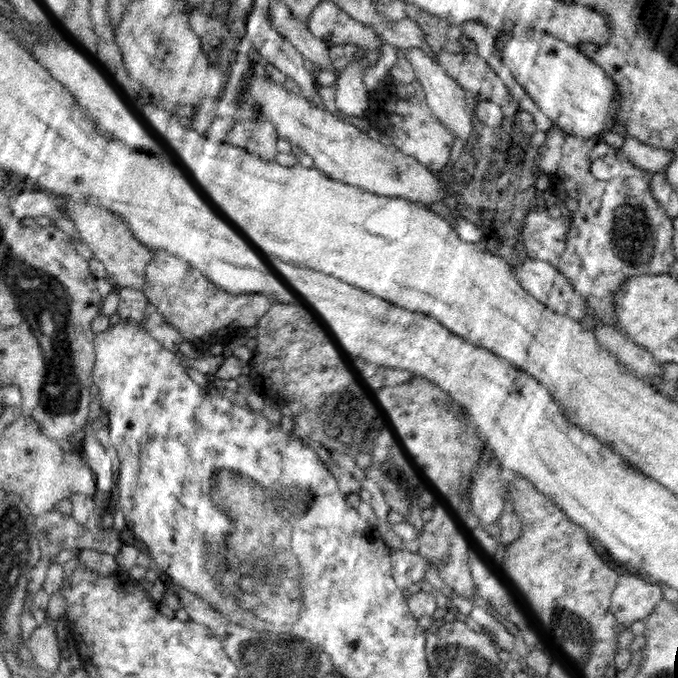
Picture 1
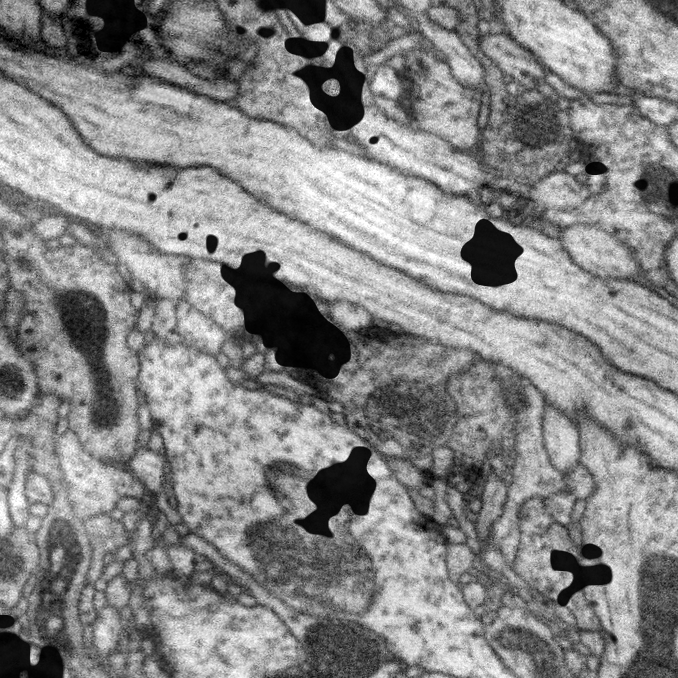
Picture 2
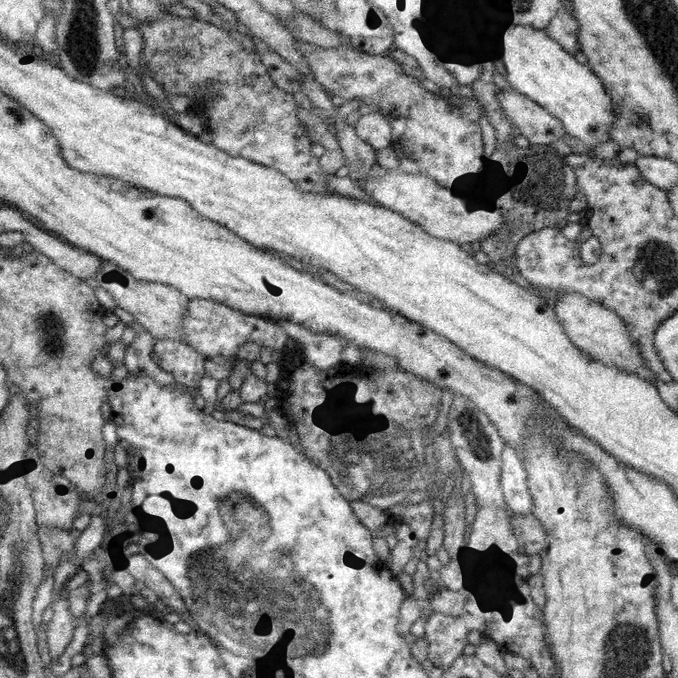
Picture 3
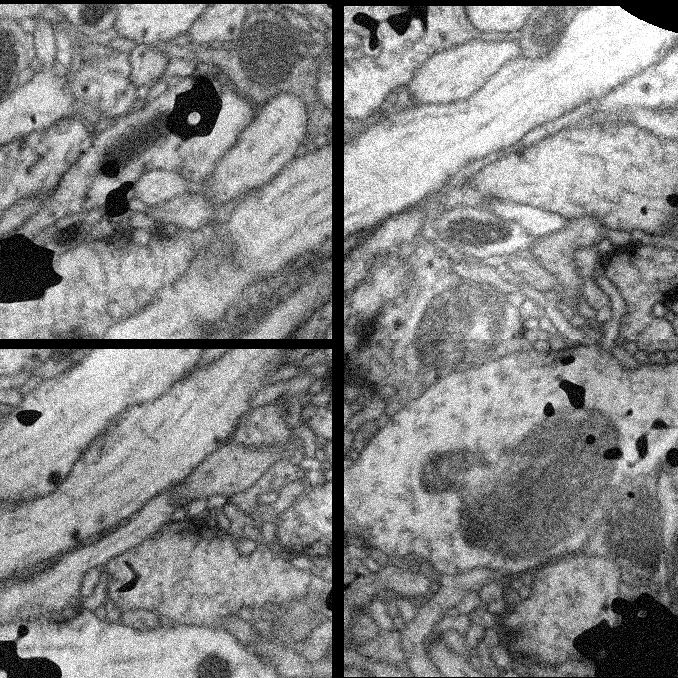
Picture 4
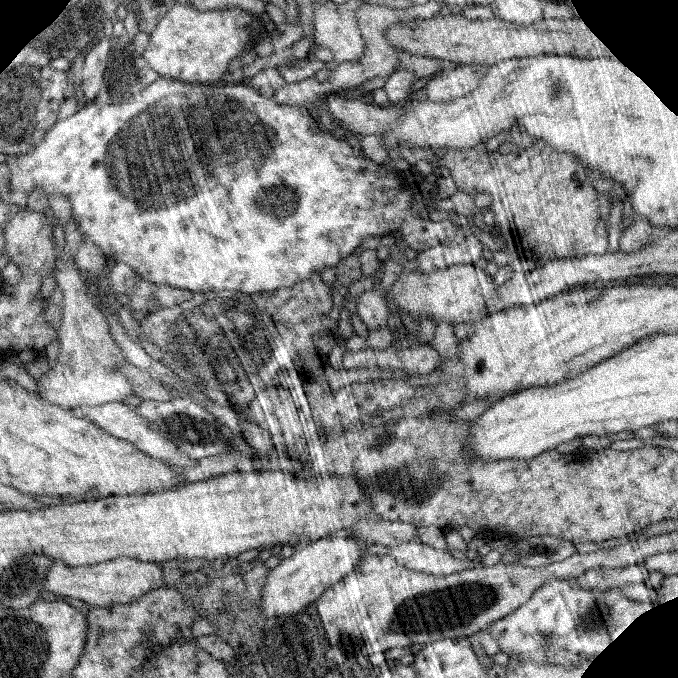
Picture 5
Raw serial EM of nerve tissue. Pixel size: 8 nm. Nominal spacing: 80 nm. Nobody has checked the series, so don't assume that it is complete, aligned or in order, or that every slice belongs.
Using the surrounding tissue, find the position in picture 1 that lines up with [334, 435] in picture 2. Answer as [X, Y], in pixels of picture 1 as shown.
[273, 436]

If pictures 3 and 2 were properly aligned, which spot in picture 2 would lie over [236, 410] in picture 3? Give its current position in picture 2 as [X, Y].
[260, 378]

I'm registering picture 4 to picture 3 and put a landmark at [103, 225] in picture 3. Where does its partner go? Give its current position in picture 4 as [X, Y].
[124, 484]

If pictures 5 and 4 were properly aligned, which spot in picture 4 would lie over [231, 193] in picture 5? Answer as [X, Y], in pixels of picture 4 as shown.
[485, 464]

